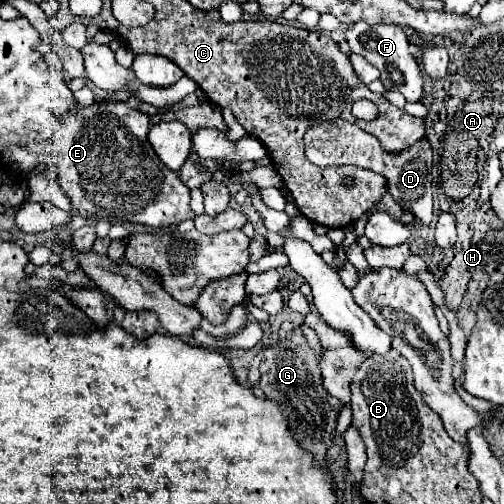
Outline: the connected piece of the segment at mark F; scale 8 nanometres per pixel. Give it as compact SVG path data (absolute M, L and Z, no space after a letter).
M359 20L359 22L355 22L347 28L345 36L347 36L351 52L363 56L365 60L369 60L381 72L381 82L385 84L387 90L401 92L407 98L407 102L419 102L421 100L421 96L423 96L421 70L419 70L417 60L411 54L409 40L407 40L405 32L401 30L401 26L397 26L397 24L369 26L369 24Z

